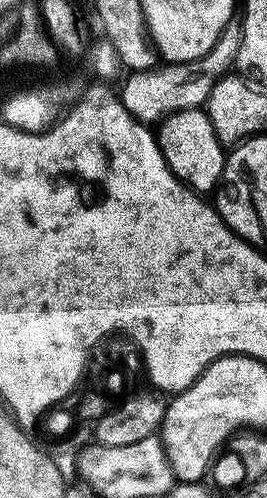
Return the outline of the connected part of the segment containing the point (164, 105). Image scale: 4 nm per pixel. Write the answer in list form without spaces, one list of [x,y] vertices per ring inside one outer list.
[[[232,17],[227,22],[221,37],[217,37],[217,45],[209,49],[201,57],[184,63],[168,63],[156,65],[149,71],[132,71],[123,83],[121,102],[131,116],[146,125],[155,125],[163,116],[172,111],[199,109],[206,104],[209,93],[213,93],[213,85],[235,67],[235,58],[241,49],[243,36],[242,18]]]

